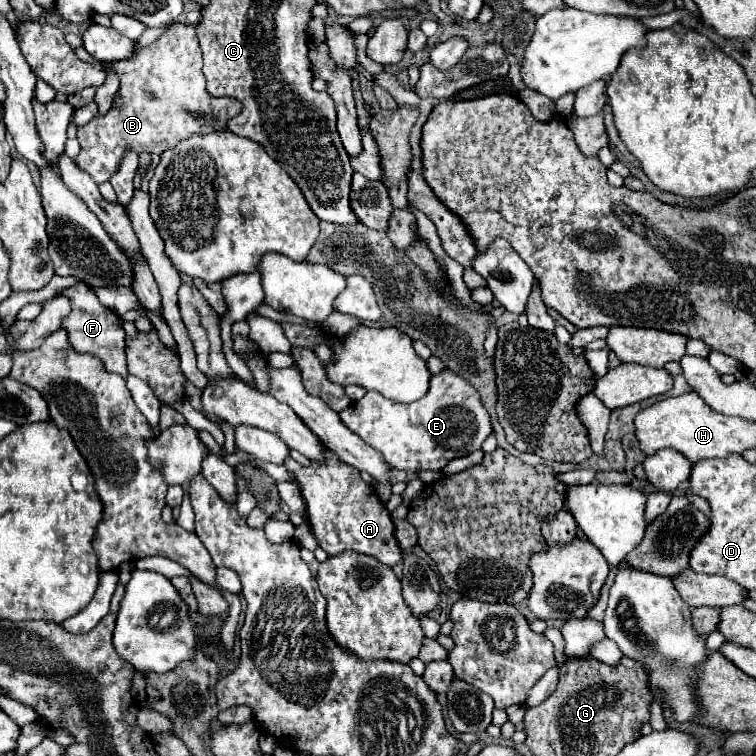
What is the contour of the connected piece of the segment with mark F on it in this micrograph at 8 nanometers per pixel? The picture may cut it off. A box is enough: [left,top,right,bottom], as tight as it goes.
[60,284,128,376]

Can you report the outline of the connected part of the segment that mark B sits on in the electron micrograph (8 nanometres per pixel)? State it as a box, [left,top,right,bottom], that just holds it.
[76,22,242,184]

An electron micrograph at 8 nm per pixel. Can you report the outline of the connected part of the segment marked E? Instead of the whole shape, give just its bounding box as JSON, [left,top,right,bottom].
[338,368,492,472]

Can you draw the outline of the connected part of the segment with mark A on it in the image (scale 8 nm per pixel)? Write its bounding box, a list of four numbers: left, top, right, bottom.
[284,454,402,566]

